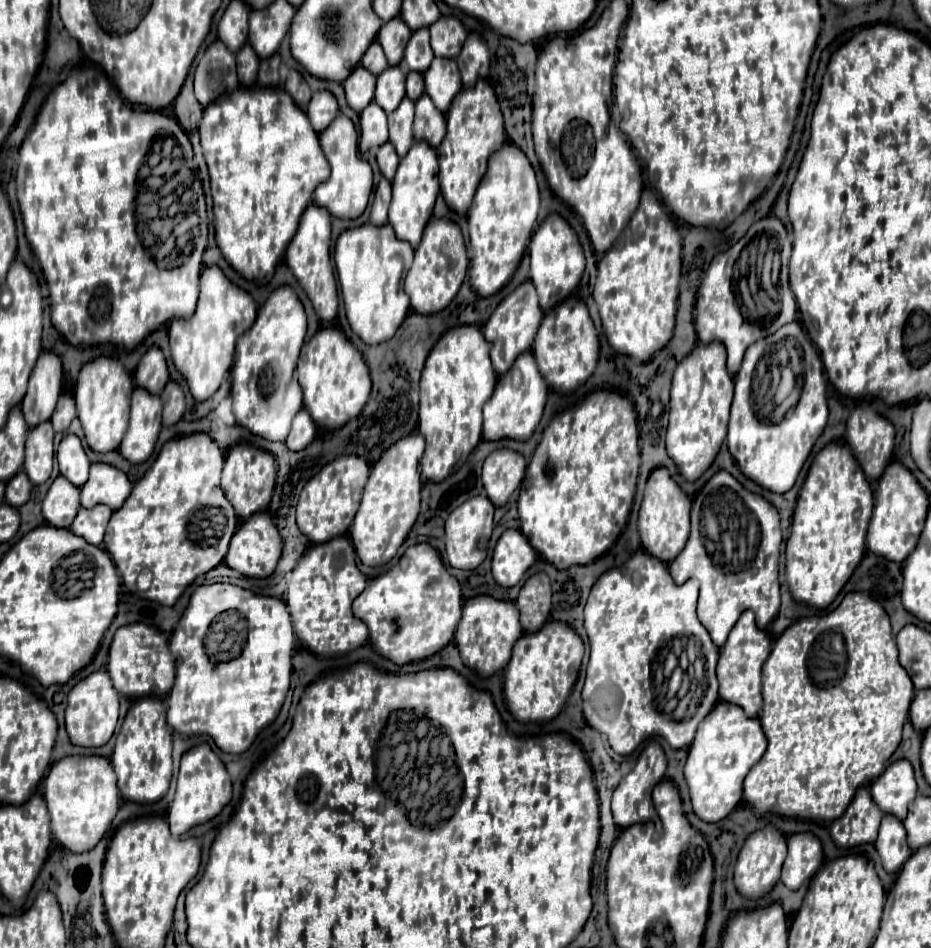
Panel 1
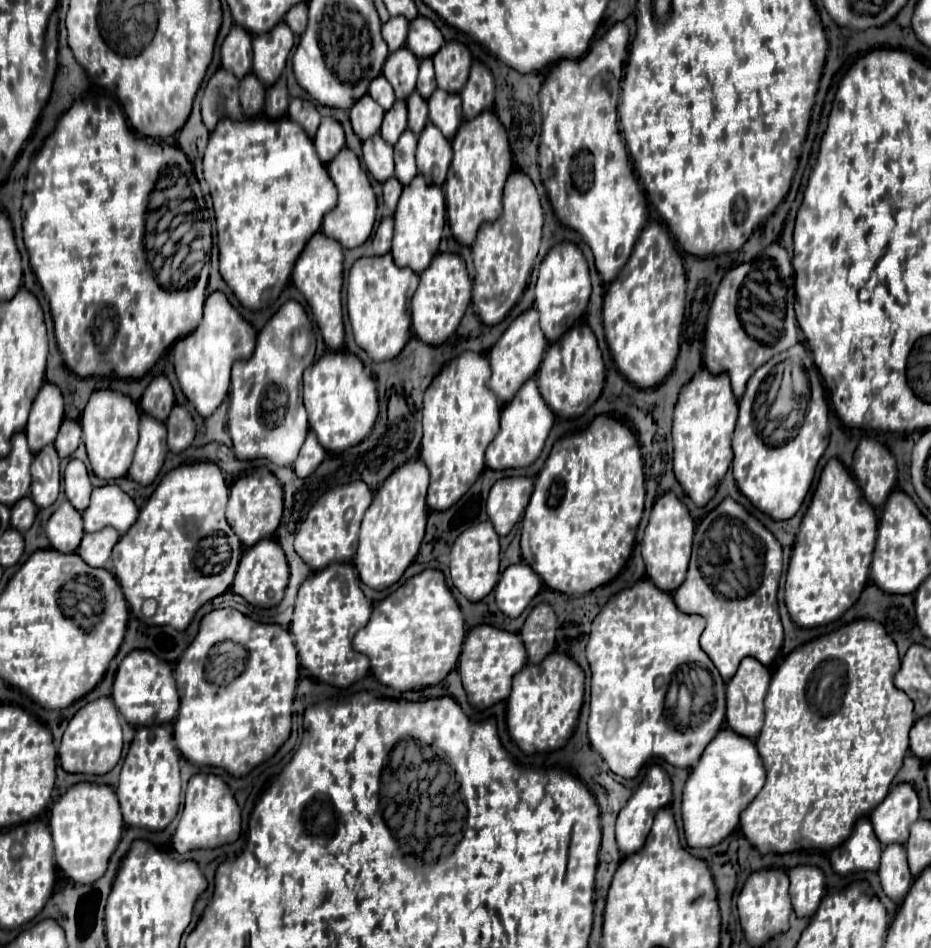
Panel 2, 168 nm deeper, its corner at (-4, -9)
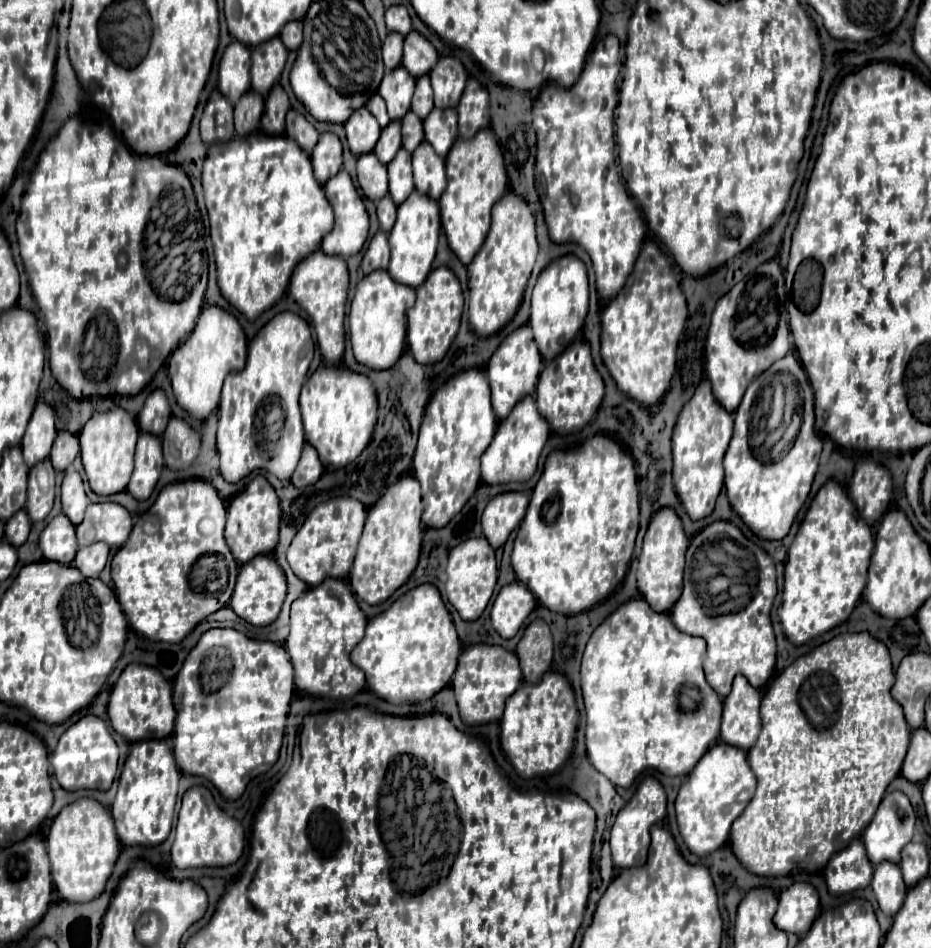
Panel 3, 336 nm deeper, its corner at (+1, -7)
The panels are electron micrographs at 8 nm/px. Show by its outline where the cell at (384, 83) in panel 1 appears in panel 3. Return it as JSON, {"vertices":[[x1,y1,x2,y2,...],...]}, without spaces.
{"vertices":[[390,121,382,133,380,133,380,139,374,147,374,153,378,155,378,159,382,163,390,163,394,153,402,147,402,135,400,135,400,121]]}

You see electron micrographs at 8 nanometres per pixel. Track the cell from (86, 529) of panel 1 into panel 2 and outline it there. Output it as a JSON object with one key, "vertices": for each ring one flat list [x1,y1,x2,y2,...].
{"vertices":[[105,527,97,533,87,533,77,549,77,555,91,567,107,567,117,541,119,533,113,527]]}

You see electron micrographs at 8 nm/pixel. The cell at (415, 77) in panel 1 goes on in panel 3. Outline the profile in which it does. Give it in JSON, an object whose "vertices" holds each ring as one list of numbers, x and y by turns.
{"vertices":[[410,109,402,117,402,145,412,153,420,141,424,139,424,129,422,129,422,119]]}

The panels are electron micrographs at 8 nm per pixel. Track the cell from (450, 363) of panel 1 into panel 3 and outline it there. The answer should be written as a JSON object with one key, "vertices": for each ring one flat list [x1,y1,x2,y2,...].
{"vertices":[[482,369,452,375,428,401,414,453,414,477,422,485,422,523,444,527,480,485,480,455,494,437,498,421,490,405,490,385]]}

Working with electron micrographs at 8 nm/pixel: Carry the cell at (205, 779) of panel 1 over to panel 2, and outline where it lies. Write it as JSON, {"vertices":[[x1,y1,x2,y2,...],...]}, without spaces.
{"vertices":[[203,773,193,775,187,785,181,821,173,835,173,849,181,855,193,849,215,849,237,841,239,835,241,835,241,811,223,779,217,775,203,775]]}

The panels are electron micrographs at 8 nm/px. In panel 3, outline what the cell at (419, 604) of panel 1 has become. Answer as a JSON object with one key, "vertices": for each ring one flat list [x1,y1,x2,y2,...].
{"vertices":[[424,583,398,597,384,613,368,621,366,635,352,649,350,659,366,673,368,687,380,699,420,703,450,683,460,651,462,645,440,591,432,583]]}

